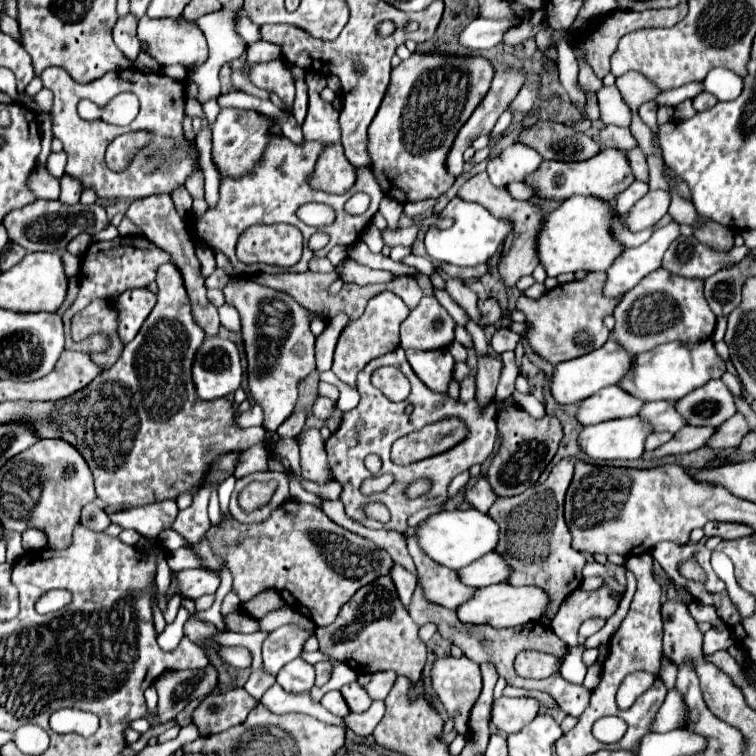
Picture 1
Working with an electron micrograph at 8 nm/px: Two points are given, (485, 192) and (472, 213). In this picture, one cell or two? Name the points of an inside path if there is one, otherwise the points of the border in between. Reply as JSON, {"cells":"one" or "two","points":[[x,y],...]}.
{"cells":"two","points":[[457,197],[468,202],[483,204],[494,216],[504,217],[513,221],[513,234],[509,235],[503,248],[500,250]]}

